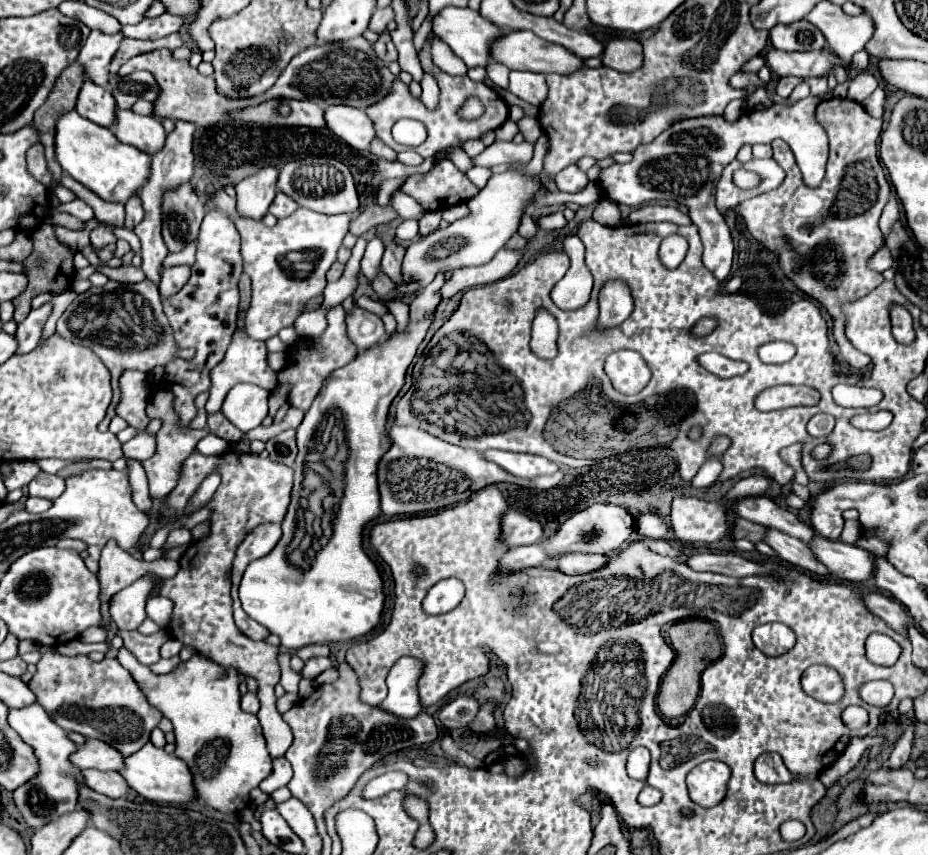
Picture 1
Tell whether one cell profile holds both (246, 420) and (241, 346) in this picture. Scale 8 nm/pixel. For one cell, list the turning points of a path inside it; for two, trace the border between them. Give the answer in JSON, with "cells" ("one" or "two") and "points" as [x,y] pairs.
{"cells":"two","points":[[221,411],[228,392],[238,384],[255,384],[270,392]]}

